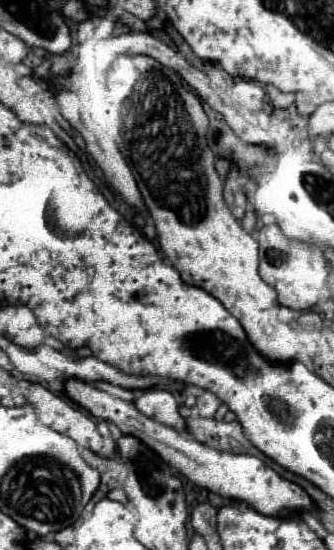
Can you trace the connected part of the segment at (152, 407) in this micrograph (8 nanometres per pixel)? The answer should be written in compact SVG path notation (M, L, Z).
M145 390L139 398L133 400L133 404L141 414L183 430L183 418L177 414L177 402L167 390Z

